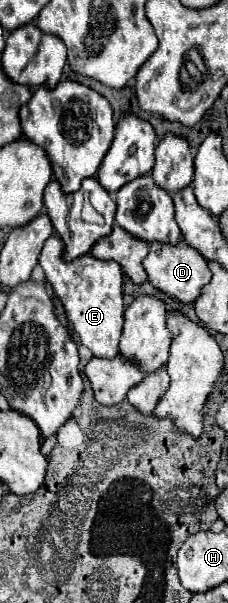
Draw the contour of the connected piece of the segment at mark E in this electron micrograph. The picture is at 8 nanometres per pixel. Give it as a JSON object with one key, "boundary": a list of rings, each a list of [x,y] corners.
{"boundary":[[[52,234],[42,252],[40,252],[40,266],[46,272],[46,280],[52,284],[56,296],[62,300],[66,308],[66,316],[72,322],[74,330],[80,336],[80,342],[92,350],[94,356],[114,358],[118,354],[118,344],[122,336],[122,314],[124,314],[124,300],[122,300],[122,268],[112,260],[98,260],[92,254],[78,256],[72,262],[62,258],[60,236]]]}

